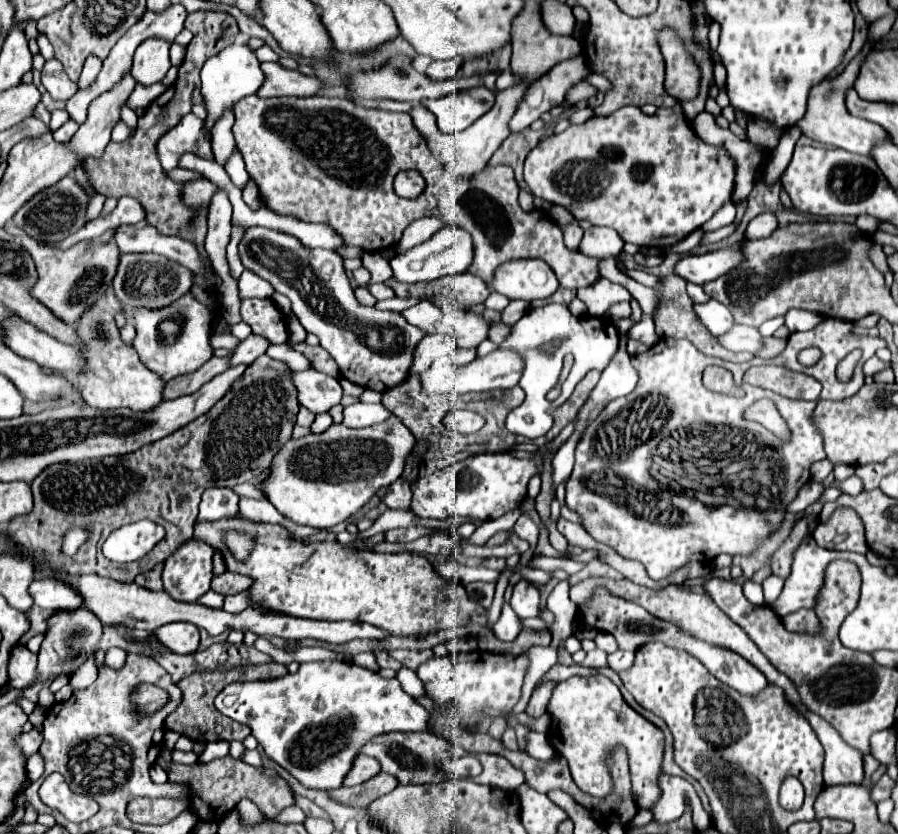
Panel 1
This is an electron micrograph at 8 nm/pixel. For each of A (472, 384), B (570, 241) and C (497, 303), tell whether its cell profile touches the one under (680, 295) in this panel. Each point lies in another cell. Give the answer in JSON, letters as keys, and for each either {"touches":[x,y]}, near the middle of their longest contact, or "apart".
{"A":"apart","B":"apart","C":"apart"}

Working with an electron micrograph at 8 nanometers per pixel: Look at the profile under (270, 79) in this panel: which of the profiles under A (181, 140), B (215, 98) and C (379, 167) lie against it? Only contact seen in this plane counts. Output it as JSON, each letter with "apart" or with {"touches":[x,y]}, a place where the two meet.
{"A":"apart","B":{"touches":[263,78]},"C":{"touches":[283,96]}}

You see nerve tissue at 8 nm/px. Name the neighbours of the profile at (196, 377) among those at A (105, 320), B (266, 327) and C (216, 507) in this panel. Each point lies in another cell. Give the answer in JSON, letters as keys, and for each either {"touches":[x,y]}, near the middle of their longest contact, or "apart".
{"A":{"touches":[164,390]},"B":"apart","C":"apart"}

